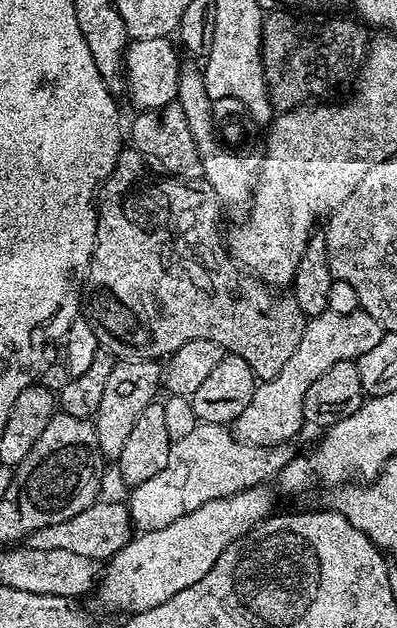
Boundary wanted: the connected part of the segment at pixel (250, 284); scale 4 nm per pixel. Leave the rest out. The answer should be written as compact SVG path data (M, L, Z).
M132 148L122 149L121 154L117 157L117 163L113 165L113 171L101 183L95 199L97 235L93 245L93 255L89 261L89 272L85 275L83 283L83 310L95 328L98 343L121 360L161 360L175 353L179 348L183 348L183 344L187 344L191 340L206 338L215 340L215 344L219 344L230 354L243 356L243 360L247 360L247 364L251 364L251 372L258 380L279 376L283 364L287 364L287 359L295 353L295 348L299 348L299 340L303 340L307 321L305 313L299 308L299 304L295 304L292 296L285 295L284 298L281 295L284 293L275 292L274 287L261 281L254 274L250 274L233 259L226 239L223 237L223 230L221 234L220 218L223 206L217 197L215 188L211 188L209 182L190 184L176 176L166 176L156 169L149 170L148 165L150 166L150 163L144 154L140 154L139 151Z

